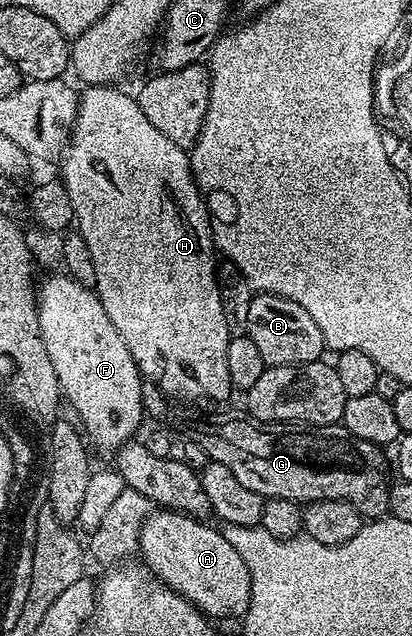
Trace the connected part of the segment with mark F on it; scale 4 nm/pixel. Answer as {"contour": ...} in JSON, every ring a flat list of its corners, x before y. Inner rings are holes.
{"contour":[[59,274,37,285,36,299,44,350,48,350,48,358,52,358,65,403,70,403,82,415,81,427,89,443,93,447,95,444,98,448,113,450,131,443,135,439,134,431,144,421,144,377,132,354,128,354,124,338,120,338,116,326,112,326,112,318,104,314,97,291,86,288,71,276]]}

